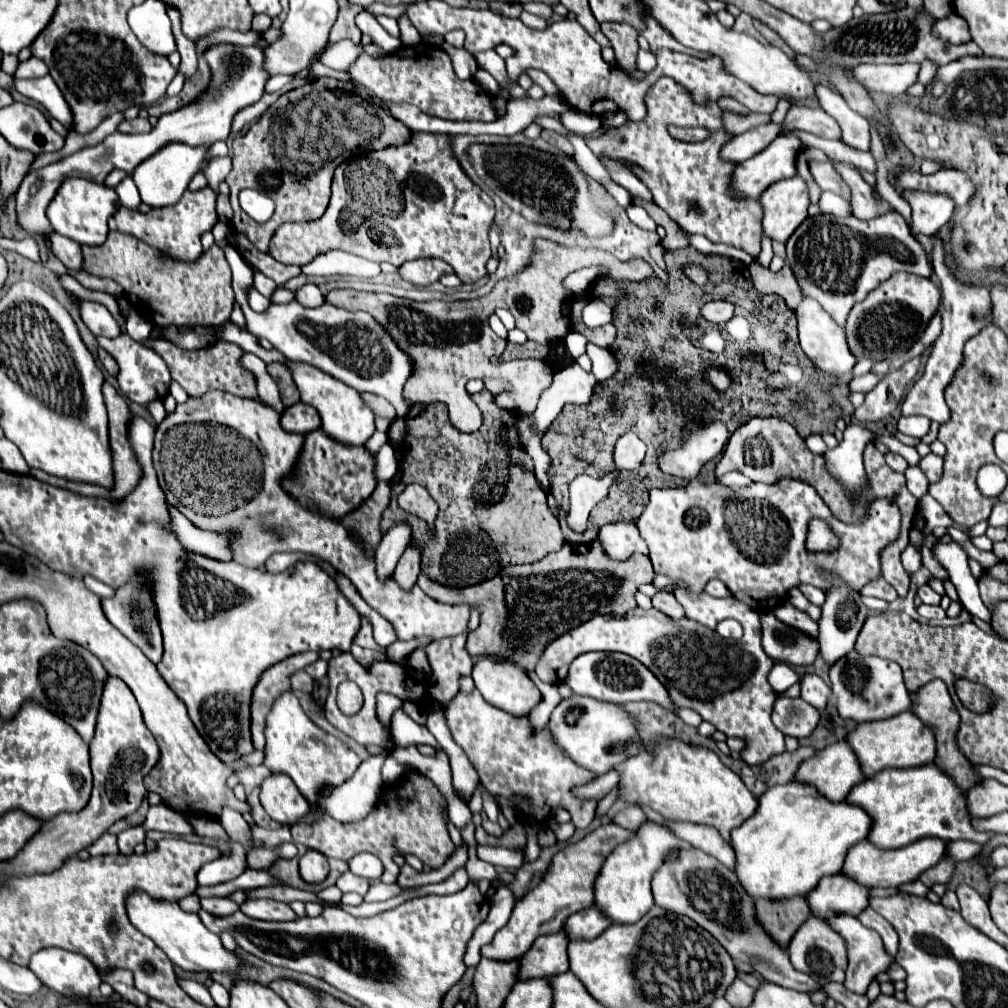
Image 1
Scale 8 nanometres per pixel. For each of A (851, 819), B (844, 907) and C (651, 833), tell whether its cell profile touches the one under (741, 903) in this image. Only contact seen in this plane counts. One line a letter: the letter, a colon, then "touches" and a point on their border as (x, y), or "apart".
A: touches (741, 886)
B: apart
C: touches (651, 880)

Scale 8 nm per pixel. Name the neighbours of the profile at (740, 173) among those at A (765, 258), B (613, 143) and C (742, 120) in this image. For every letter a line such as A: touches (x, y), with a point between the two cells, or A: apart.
A: apart
B: touches (732, 192)
C: apart

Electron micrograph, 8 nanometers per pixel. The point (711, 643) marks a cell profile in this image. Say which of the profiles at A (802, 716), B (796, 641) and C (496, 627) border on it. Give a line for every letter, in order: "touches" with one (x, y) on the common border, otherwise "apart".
A: touches (771, 718)
B: touches (764, 649)
C: touches (580, 625)

